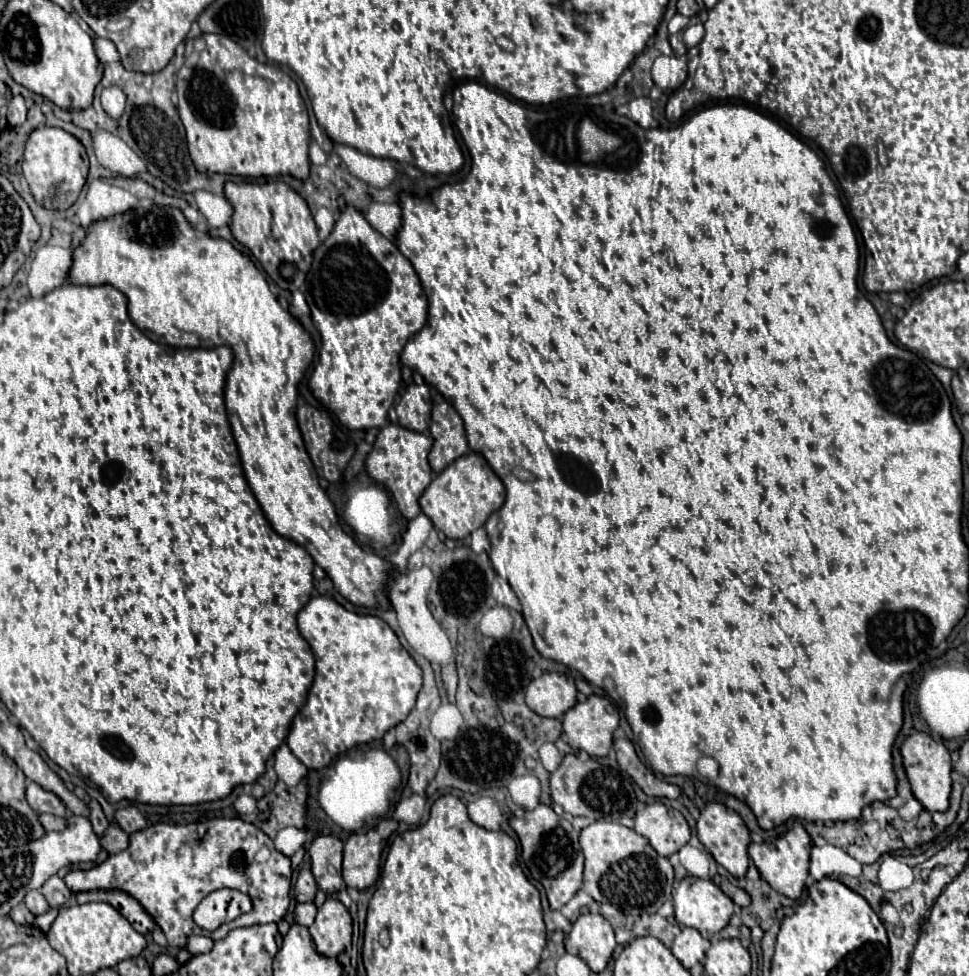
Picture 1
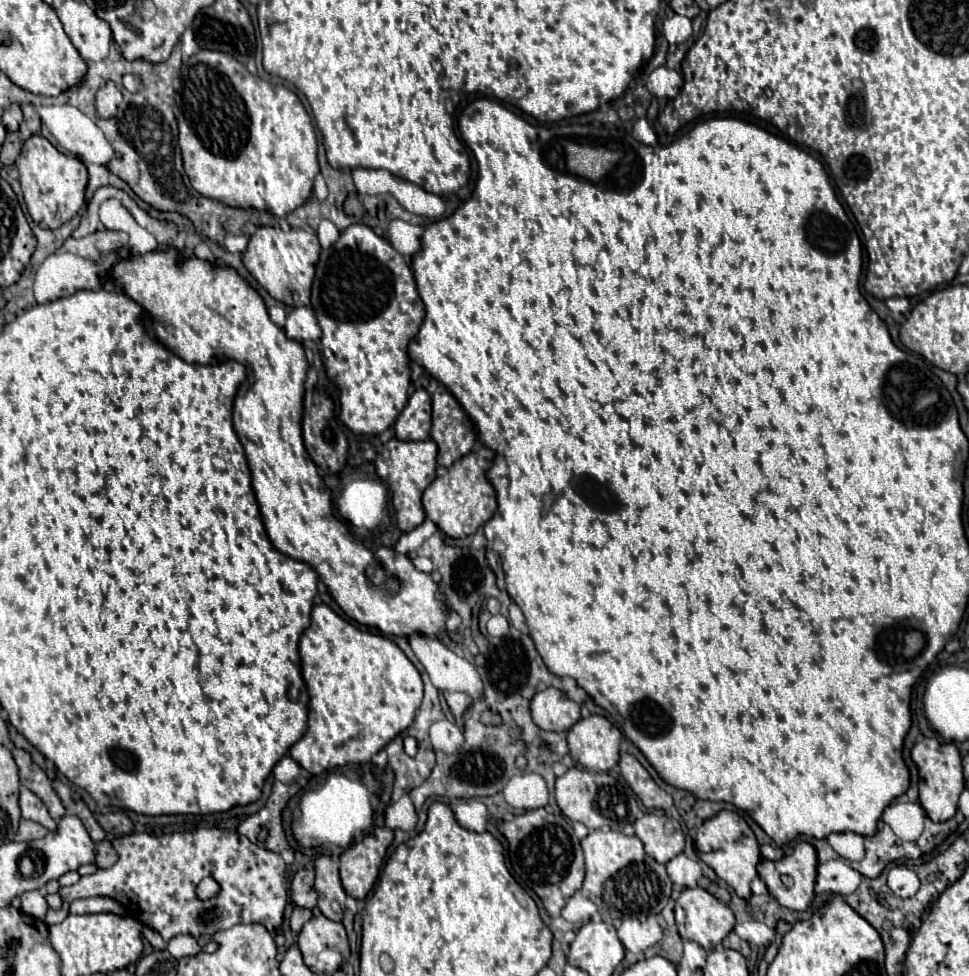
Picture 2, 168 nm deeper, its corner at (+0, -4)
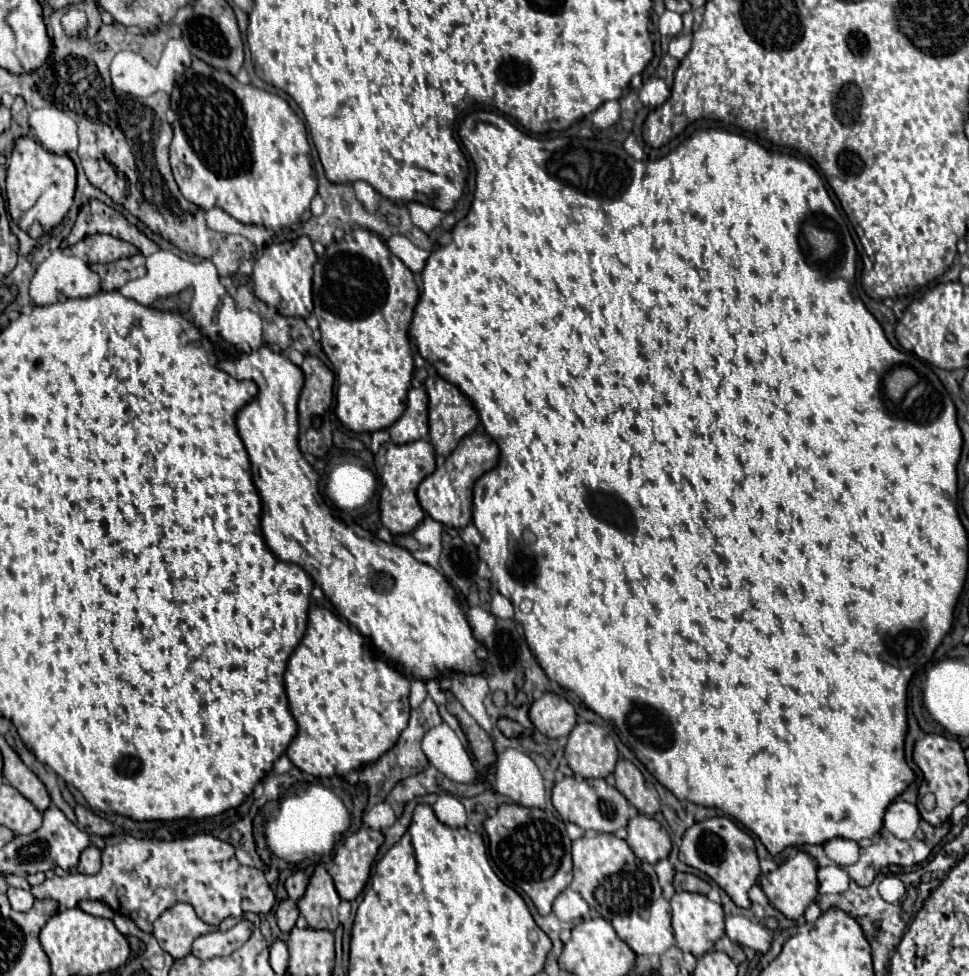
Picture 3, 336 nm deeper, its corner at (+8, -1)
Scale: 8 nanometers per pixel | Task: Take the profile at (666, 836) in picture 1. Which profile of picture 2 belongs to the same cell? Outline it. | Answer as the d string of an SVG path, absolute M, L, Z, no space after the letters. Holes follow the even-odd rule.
M645 813L635 821L635 835L643 841L647 855L659 863L671 861L685 847L685 835L677 819Z

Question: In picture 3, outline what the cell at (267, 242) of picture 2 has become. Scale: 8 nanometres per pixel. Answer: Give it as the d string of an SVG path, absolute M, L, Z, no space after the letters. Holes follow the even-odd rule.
M301 236L297 242L269 244L265 246L261 258L255 260L253 270L253 292L259 300L269 306L275 306L281 316L307 318L313 314L313 264L317 262L317 254L307 236Z

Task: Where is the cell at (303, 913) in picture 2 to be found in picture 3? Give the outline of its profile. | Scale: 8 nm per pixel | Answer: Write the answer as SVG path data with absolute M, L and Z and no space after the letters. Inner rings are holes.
M287 898L287 900L279 902L275 918L277 918L277 924L279 924L281 932L289 932L295 926L297 916L299 916L299 910L297 910L297 902L295 900Z

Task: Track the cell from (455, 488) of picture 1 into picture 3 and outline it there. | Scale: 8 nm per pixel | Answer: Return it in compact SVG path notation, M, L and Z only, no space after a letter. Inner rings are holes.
M471 432L467 434L459 446L447 456L441 470L435 470L427 476L417 490L417 498L421 508L437 522L449 528L465 528L471 522L471 502L473 502L473 486L475 480L485 472L495 468L499 462L499 446L487 432Z

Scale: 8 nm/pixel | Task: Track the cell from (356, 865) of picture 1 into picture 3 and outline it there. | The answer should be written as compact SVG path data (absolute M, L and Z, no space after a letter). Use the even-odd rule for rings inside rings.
M361 828L345 838L335 850L327 872L335 882L337 894L343 900L355 900L365 888L377 850L383 844L383 834L377 830Z

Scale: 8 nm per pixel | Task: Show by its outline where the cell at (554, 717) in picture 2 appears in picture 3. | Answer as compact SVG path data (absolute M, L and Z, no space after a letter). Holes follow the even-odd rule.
M543 694L529 708L529 718L535 728L547 738L565 738L577 724L575 708L557 694Z

